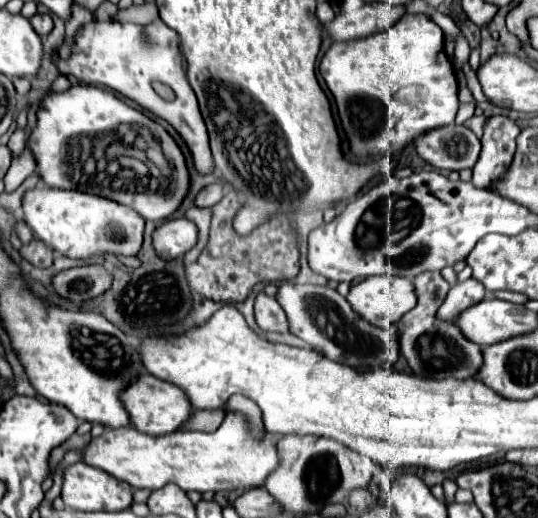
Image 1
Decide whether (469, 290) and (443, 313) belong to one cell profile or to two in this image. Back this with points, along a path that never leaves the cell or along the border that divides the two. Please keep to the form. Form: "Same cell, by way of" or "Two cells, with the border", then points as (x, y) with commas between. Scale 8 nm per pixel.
Same cell, by way of (465, 286)

